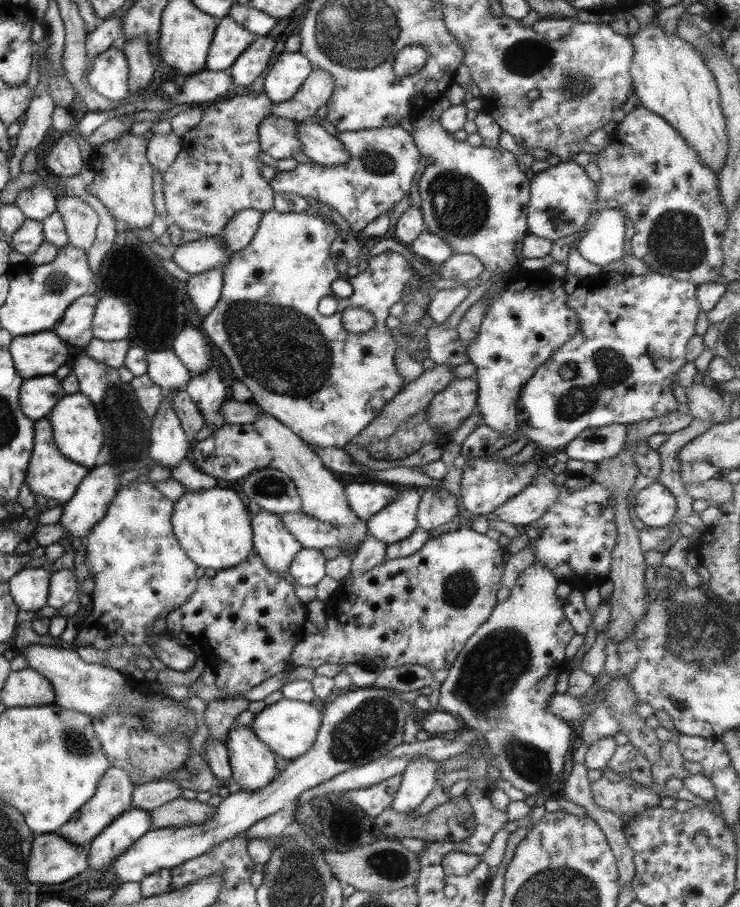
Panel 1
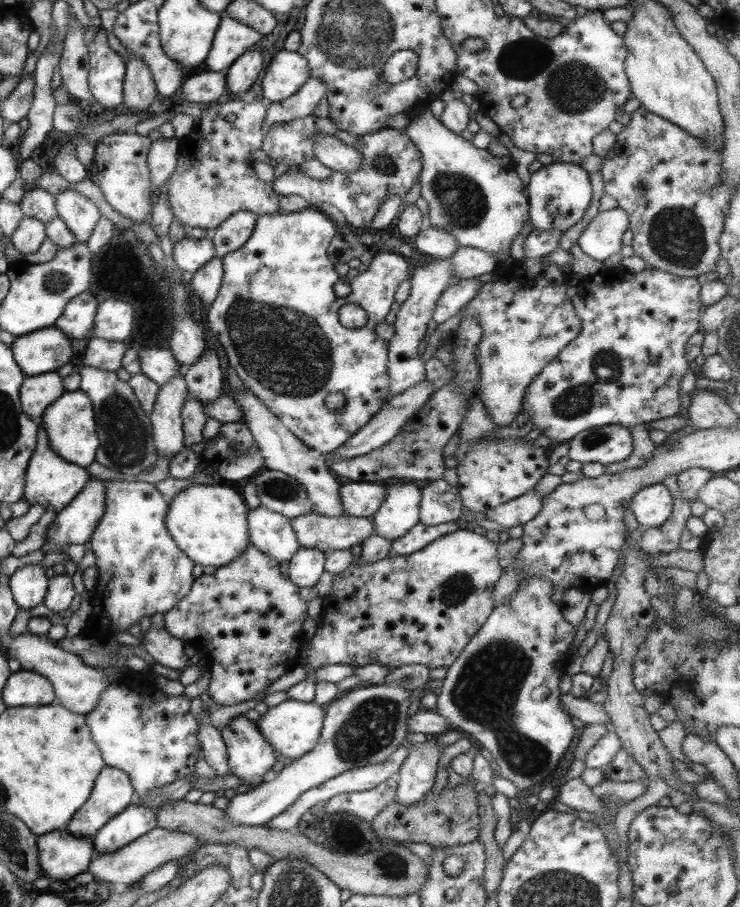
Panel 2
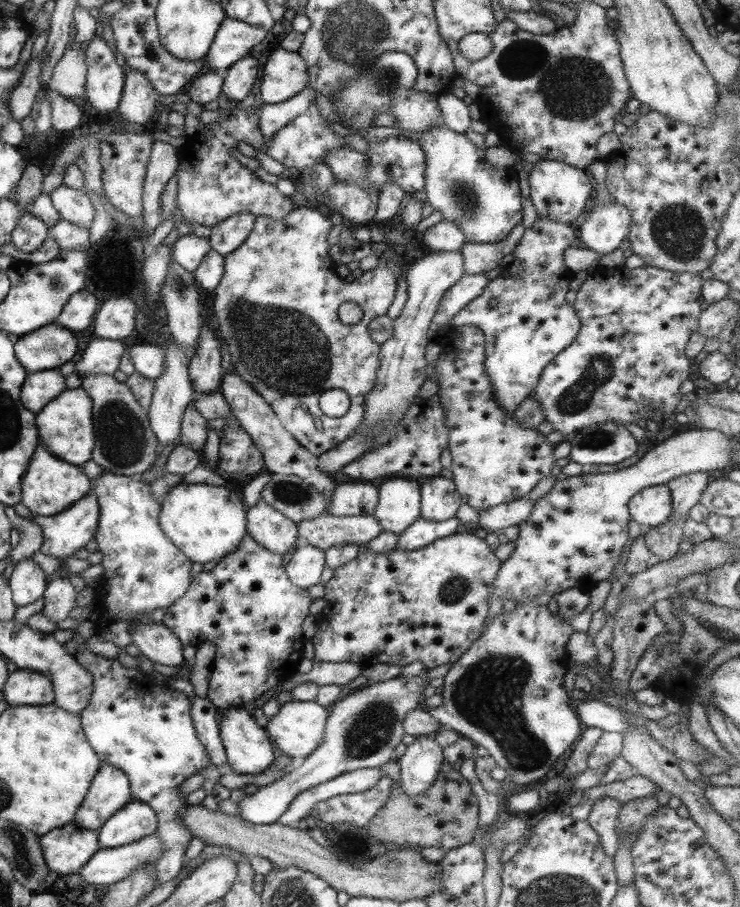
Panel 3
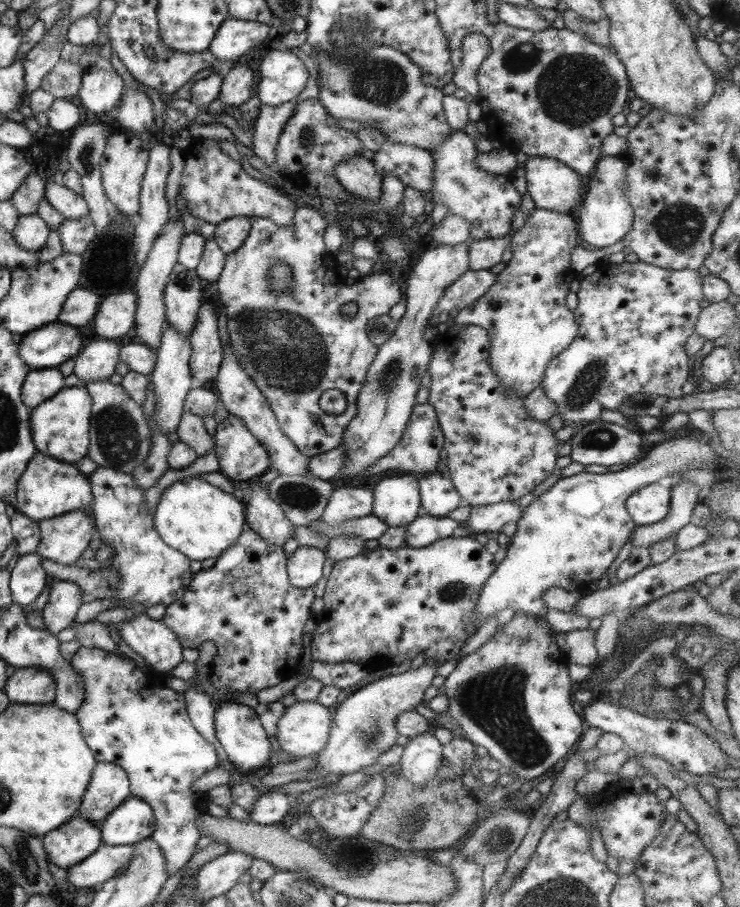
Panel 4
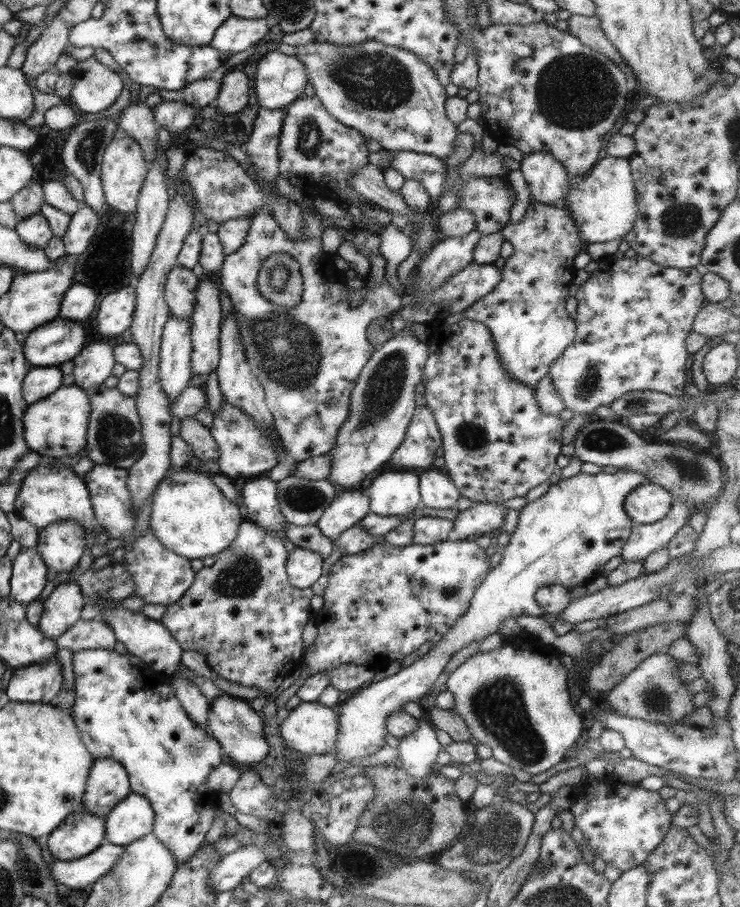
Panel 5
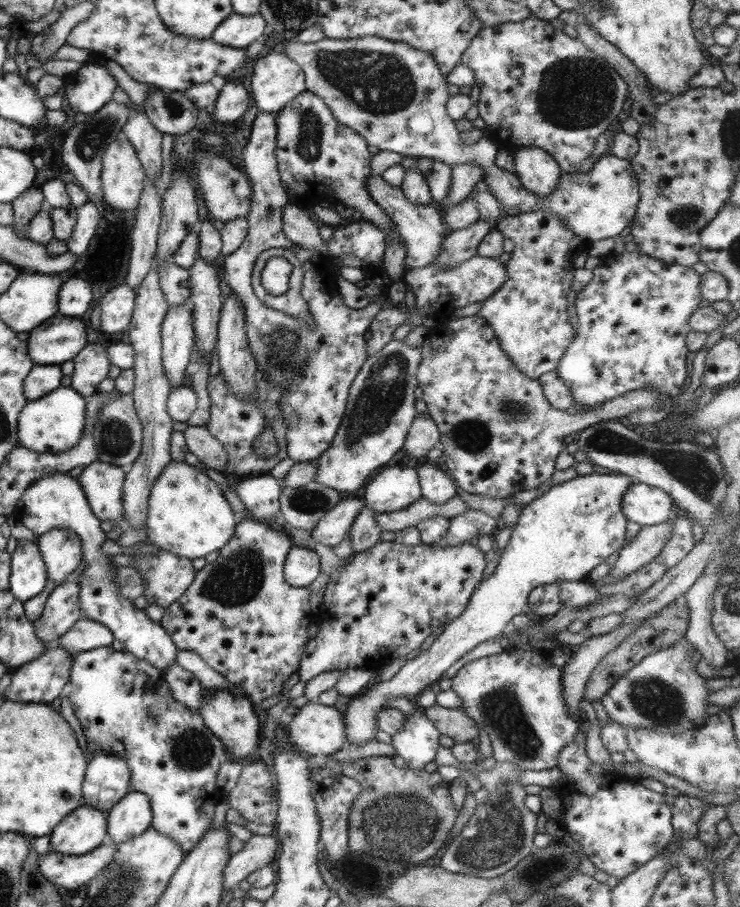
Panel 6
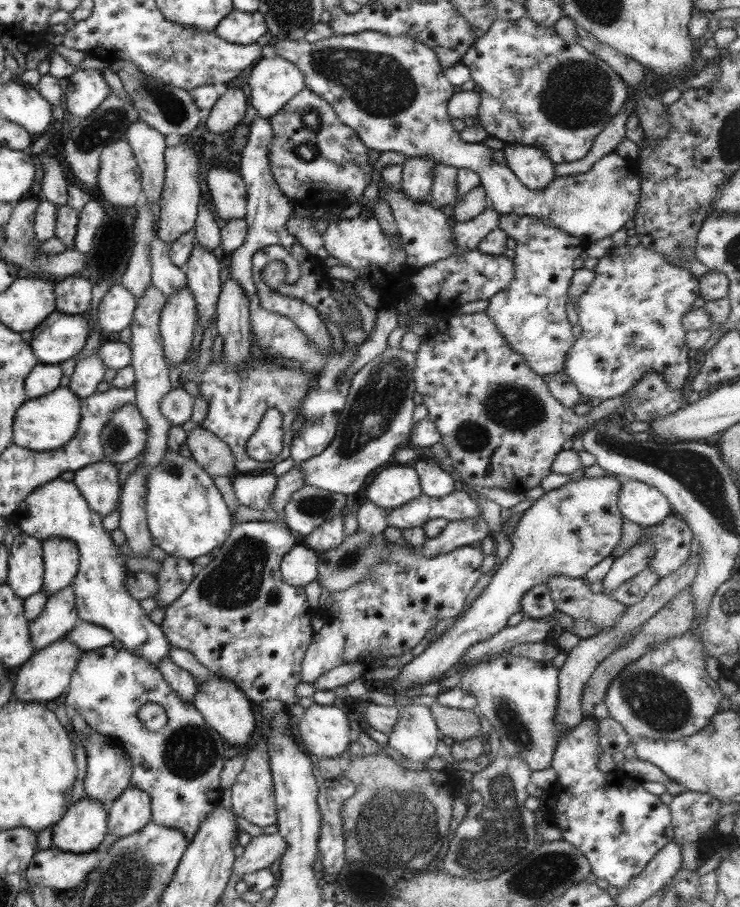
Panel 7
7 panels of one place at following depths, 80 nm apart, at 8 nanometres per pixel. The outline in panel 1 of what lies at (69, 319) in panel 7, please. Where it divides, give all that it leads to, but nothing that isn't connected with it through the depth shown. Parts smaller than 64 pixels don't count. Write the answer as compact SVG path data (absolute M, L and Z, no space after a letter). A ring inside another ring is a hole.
M49 330L13 337L7 349L17 376L30 379L53 375L59 366L65 364L67 346L53 330Z

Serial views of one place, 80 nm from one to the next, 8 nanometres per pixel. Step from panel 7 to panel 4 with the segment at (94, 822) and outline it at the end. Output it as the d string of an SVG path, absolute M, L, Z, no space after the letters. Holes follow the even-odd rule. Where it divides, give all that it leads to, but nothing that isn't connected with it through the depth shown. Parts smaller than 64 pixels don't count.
M77 814L45 834L41 842L47 860L59 870L87 858L102 844L99 824L87 822Z

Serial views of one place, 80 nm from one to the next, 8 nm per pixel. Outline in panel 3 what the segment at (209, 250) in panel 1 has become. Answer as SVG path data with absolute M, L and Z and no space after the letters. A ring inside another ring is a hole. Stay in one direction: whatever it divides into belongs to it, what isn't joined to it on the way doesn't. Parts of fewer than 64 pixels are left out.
M190 232L177 237L172 243L172 260L186 272L193 273L209 249L207 238L197 237Z

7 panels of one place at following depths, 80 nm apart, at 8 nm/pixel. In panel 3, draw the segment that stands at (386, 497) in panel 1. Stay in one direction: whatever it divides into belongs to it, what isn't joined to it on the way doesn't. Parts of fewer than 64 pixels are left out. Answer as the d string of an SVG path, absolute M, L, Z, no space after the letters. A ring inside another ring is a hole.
M369 482L336 485L330 494L330 505L325 512L333 516L371 515L377 502L377 489Z

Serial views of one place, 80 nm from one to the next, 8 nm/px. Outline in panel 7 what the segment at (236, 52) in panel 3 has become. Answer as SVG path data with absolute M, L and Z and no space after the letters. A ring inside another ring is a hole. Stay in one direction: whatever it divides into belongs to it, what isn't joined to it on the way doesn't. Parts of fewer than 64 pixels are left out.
M233 9L215 26L217 36L230 43L251 44L266 32L263 15L257 11L245 12Z

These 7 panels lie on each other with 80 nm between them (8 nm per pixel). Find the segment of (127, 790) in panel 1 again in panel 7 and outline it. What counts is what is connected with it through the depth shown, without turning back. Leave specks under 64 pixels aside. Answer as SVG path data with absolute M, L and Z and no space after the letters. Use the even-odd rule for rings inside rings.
M69 711L67 726L69 730L73 730L75 738L79 740L79 744L83 746L85 751L85 760L87 761L86 773L83 779L85 797L101 801L105 807L108 807L123 790L130 786L132 775L130 759L126 754L123 754L121 748L113 746L109 737L89 729L83 717L77 711Z

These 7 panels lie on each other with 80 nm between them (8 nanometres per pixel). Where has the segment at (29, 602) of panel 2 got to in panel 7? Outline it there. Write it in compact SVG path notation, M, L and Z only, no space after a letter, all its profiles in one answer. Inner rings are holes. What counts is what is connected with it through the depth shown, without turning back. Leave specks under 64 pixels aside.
M19 533L13 537L7 555L6 583L20 599L39 591L42 583L42 542Z

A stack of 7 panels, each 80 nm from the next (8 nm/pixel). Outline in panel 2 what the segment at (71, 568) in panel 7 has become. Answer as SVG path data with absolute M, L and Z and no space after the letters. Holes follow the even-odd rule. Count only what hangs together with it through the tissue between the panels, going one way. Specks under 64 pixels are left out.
M90 477L73 497L59 512L55 513L53 520L49 520L46 526L46 539L43 546L39 548L42 553L47 551L64 551L70 544L83 544L90 539L94 528L97 526L98 520L102 517L105 510L104 505L104 482L105 480ZM56 548L60 548L57 550Z

